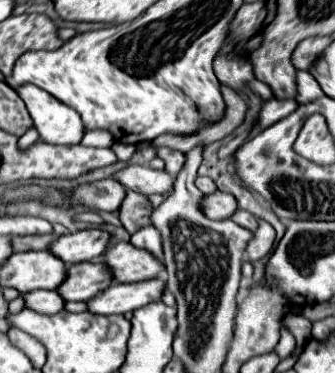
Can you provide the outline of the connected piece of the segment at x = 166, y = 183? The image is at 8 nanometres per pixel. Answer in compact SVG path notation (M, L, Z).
M127 166L115 176L125 188L143 196L169 194L173 190L173 178L165 170L153 170L147 166Z

